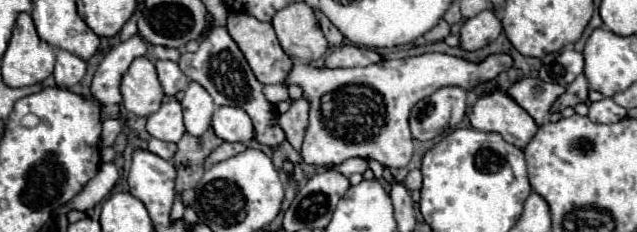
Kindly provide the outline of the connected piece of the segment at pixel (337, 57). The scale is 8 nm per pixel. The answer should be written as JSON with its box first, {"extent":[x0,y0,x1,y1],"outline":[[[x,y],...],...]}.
{"extent":[326,46,382,68],"outline":[[[338,46],[328,54],[326,66],[338,66],[338,68],[370,66],[370,64],[376,64],[380,60],[382,60],[382,56],[376,50],[358,48],[358,46]]]}

